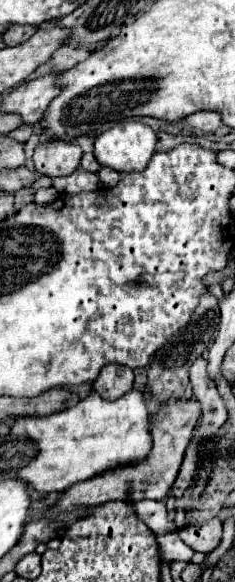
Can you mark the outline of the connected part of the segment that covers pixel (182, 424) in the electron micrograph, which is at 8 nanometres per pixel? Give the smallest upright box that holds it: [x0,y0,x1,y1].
[53,399,201,515]

